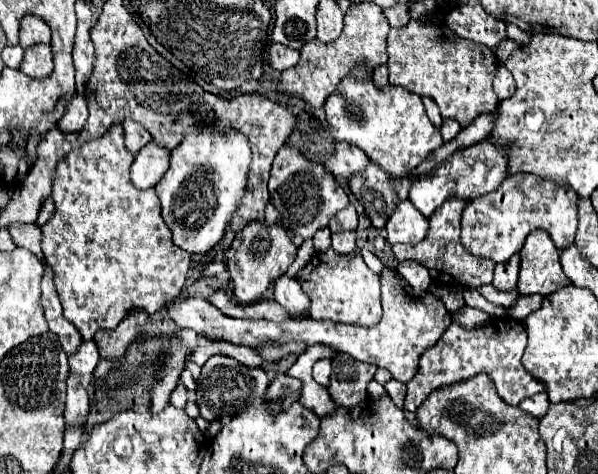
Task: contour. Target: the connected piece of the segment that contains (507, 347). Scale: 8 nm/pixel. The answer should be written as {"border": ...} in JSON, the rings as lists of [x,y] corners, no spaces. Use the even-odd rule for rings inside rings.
{"border":[[[496,317],[496,319],[490,319],[486,325],[472,331],[460,327],[458,323],[452,323],[446,329],[446,333],[438,339],[438,345],[432,345],[430,349],[426,349],[426,353],[422,353],[418,363],[418,373],[414,375],[412,381],[406,383],[408,391],[404,397],[404,409],[414,413],[418,405],[430,395],[430,391],[448,383],[468,379],[480,371],[492,377],[498,389],[498,395],[510,405],[518,405],[522,399],[536,395],[540,391],[546,391],[546,387],[540,385],[538,379],[530,377],[530,373],[526,373],[526,369],[520,363],[524,347],[526,347],[526,331],[522,321]]]}

